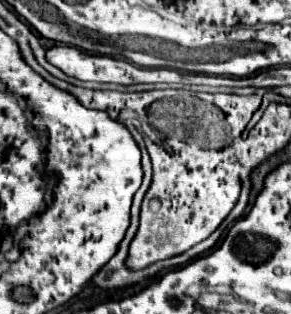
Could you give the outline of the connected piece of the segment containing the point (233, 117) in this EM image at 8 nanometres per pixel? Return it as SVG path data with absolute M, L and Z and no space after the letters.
M258 88L255 94L247 97L217 93L210 94L209 99L224 112L230 128L245 128L261 106L265 93L266 88Z

